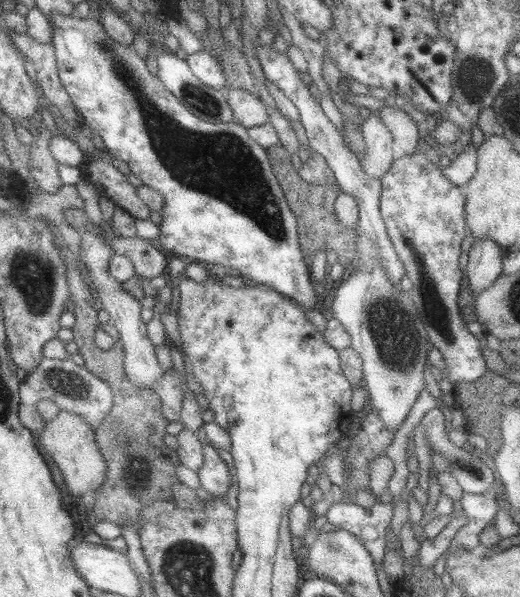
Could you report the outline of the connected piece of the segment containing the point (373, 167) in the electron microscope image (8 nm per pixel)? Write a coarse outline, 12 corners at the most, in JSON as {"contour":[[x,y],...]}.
{"contour":[[370,110],[360,128],[368,177],[380,181],[394,161],[393,137],[378,110]]}

